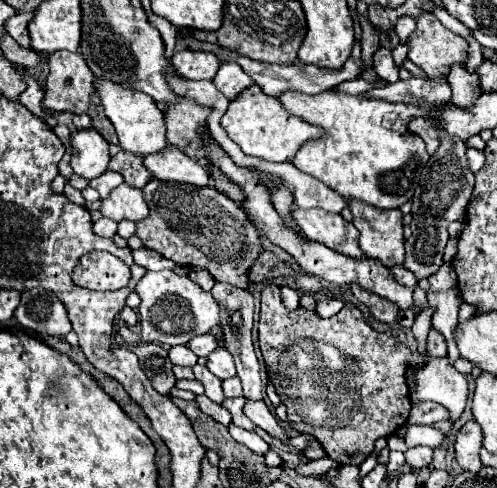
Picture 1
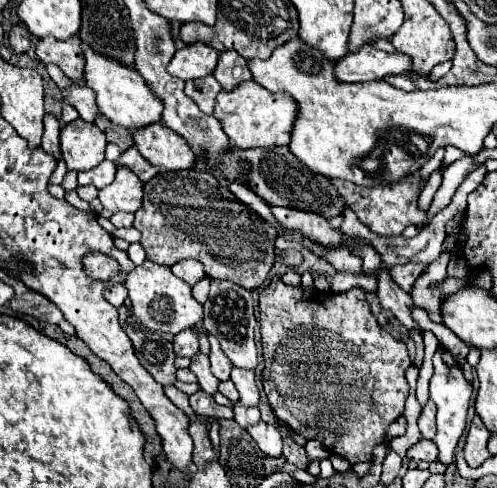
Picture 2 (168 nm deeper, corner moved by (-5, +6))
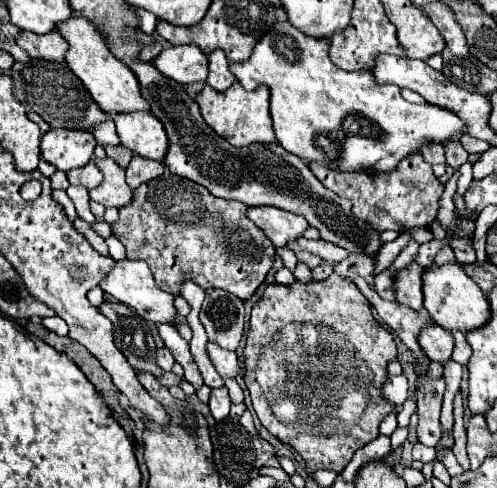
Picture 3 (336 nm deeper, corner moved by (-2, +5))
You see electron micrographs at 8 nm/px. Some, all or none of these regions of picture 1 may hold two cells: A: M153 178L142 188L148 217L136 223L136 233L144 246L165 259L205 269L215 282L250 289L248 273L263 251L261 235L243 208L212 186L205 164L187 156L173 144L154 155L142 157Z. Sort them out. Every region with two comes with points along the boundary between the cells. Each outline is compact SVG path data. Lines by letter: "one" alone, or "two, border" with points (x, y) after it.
A: two, border (153, 178), (181, 181), (197, 186), (211, 184)

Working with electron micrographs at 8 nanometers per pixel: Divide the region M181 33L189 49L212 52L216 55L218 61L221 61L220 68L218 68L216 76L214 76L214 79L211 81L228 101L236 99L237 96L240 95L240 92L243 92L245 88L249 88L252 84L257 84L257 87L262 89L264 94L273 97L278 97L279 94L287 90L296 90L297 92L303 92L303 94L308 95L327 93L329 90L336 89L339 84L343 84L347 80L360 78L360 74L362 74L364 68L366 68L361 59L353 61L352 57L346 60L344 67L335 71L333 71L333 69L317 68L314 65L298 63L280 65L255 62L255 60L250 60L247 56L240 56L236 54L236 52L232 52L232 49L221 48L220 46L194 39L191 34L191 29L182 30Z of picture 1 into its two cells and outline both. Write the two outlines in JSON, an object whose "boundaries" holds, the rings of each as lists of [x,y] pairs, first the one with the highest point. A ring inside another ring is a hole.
{"boundaries":[[[[191,29],[182,30],[183,40],[185,40],[189,49],[202,50],[212,52],[221,62],[236,62],[242,67],[243,72],[246,72],[248,76],[251,76],[254,84],[262,89],[262,92],[267,96],[278,97],[284,91],[296,90],[297,92],[303,92],[308,95],[318,95],[321,93],[327,93],[329,90],[336,89],[339,84],[345,83],[347,80],[355,80],[360,78],[360,74],[364,72],[364,62],[362,60],[353,61],[353,58],[348,58],[344,63],[344,67],[339,70],[333,71],[328,68],[317,68],[314,65],[292,64],[292,65],[280,65],[280,64],[268,64],[264,62],[255,62],[250,60],[247,56],[240,56],[236,52],[232,52],[232,49],[221,48],[214,44],[200,42],[194,39],[191,34]]],[[[232,61],[221,62],[216,76],[211,81],[228,101],[236,99],[240,92],[254,84],[251,76],[243,72],[239,64]]]]}

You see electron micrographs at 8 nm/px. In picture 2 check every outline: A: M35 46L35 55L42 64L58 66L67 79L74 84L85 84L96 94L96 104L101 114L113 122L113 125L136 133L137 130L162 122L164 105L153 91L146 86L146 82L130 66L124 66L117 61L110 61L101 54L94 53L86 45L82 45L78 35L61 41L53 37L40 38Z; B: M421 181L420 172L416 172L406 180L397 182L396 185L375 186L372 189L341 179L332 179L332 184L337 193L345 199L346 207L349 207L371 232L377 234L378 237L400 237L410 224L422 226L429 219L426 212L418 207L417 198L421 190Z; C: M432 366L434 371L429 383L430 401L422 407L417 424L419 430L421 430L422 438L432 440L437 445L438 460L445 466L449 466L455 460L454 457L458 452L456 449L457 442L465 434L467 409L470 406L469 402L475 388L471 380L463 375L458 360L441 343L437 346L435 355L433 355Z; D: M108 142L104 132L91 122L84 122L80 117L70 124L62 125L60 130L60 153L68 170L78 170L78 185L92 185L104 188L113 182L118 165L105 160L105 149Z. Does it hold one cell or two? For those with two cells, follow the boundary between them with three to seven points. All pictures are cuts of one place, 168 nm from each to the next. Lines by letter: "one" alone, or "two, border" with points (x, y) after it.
A: two, border (83, 46), (82, 53), (85, 61), (83, 80), (85, 83)
B: one
C: two, border (430, 401), (434, 403), (436, 408), (435, 433), (432, 439)
D: two, border (104, 160), (90, 169), (78, 172)

